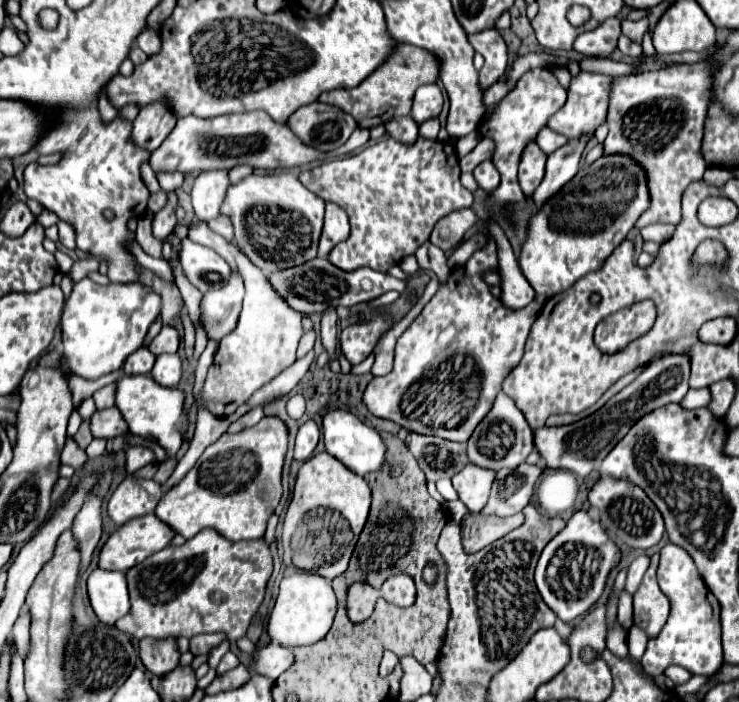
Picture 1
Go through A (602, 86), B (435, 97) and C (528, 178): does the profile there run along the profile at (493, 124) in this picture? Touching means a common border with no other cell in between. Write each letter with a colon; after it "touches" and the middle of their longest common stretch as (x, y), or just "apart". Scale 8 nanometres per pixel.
A: touches (559, 109)
B: apart
C: touches (517, 167)

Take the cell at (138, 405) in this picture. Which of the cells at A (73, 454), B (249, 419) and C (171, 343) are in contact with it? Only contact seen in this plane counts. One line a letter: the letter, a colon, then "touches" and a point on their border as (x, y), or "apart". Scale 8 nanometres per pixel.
A: apart
B: apart
C: apart

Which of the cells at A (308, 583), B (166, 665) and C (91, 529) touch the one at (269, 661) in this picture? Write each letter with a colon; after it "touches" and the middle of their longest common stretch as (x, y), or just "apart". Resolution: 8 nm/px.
A: touches (281, 645)
B: apart
C: apart

